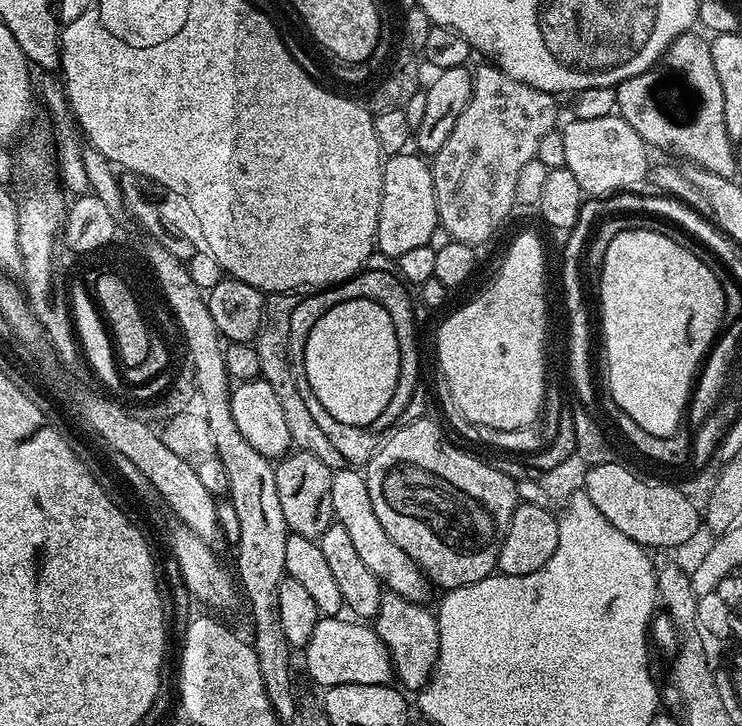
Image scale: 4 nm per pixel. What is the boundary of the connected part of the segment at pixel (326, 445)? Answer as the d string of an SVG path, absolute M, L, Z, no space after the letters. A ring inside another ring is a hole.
M273 292L273 293L271 293L271 295L269 295L269 296L267 297L267 299L265 299L265 301L264 301L264 320L263 320L263 322L260 324L260 329L258 330L258 334L256 335L256 339L255 339L255 341L254 341L255 346L256 346L256 349L258 350L258 366L260 367L259 379L265 380L266 382L270 382L270 390L274 390L274 395L276 395L276 397L278 397L278 403L282 406L282 418L286 418L286 430L290 430L290 438L292 439L292 444L295 445L295 447L296 447L297 449L299 449L299 451L301 451L301 452L312 452L312 454L313 454L316 458L318 458L318 459L320 459L322 462L324 462L328 468L331 468L331 469L333 469L333 470L338 469L338 468L343 468L343 467L345 467L345 464L346 464L346 463L345 463L345 461L344 461L344 458L343 458L342 454L340 454L340 453L338 452L338 450L334 450L333 443L331 443L331 442L329 441L329 439L326 438L326 436L325 436L324 434L322 434L322 430L319 429L318 422L314 422L314 419L310 416L311 403L309 403L309 401L306 399L305 393L302 391L302 388L301 388L301 392L302 392L302 393L300 393L300 388L299 388L298 385L296 385L296 376L295 376L294 373L292 373L292 364L294 364L294 357L291 356L291 355L288 353L288 335L290 334L290 314L291 314L292 311L294 310L294 306L296 305L296 302L297 302L297 297L296 297L295 295L293 295L292 292Z

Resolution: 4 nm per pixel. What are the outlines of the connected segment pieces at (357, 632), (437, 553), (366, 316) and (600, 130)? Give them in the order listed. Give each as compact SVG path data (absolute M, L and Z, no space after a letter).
M325 616L316 621L314 632L302 649L304 668L321 689L347 684L386 684L393 679L392 659L378 638L375 627L355 619L344 620L340 616Z
M409 419L401 423L392 433L397 432L377 447L363 474L366 490L370 490L370 503L374 505L374 514L378 514L378 522L382 522L382 530L410 554L435 587L437 584L440 590L451 590L482 582L482 578L497 571L500 547L518 503L517 481L502 474L495 463L487 464L451 444L447 434L428 419Z
M352 300L352 324L346 318L346 328L338 322L338 332L328 334L326 338L320 338L314 344L306 344L306 350L302 357L302 374L310 374L306 381L307 391L312 391L311 399L315 403L326 408L328 414L338 422L344 422L349 426L368 428L390 405L394 397L395 384L399 376L399 346L398 324L392 321L392 312L382 310L378 302L362 300L362 320L358 318L354 300Z
M618 114L606 118L586 118L585 120L569 119L569 124L562 128L566 142L566 162L564 167L578 178L578 186L584 191L585 197L603 198L612 196L615 192L639 192L645 187L650 159L648 160L649 145L644 139Z

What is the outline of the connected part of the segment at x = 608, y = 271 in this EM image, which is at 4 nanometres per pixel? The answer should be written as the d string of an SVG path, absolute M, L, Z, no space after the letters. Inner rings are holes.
M626 230L606 246L604 261L600 267L600 324L604 327L604 356L608 359L608 392L617 404L620 412L625 412L641 427L642 432L676 432L682 428L680 419L685 419L686 409L690 404L690 393L698 376L702 361L708 356L724 319L724 295L718 278L705 263L700 262L691 247L678 246L673 238L658 234L654 230Z

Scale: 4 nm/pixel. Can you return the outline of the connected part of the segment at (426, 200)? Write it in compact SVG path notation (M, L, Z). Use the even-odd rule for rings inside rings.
M401 154L387 157L382 170L382 198L378 214L376 248L383 256L401 256L406 250L414 250L419 244L428 243L428 236L438 227L434 178L430 164L423 155Z

